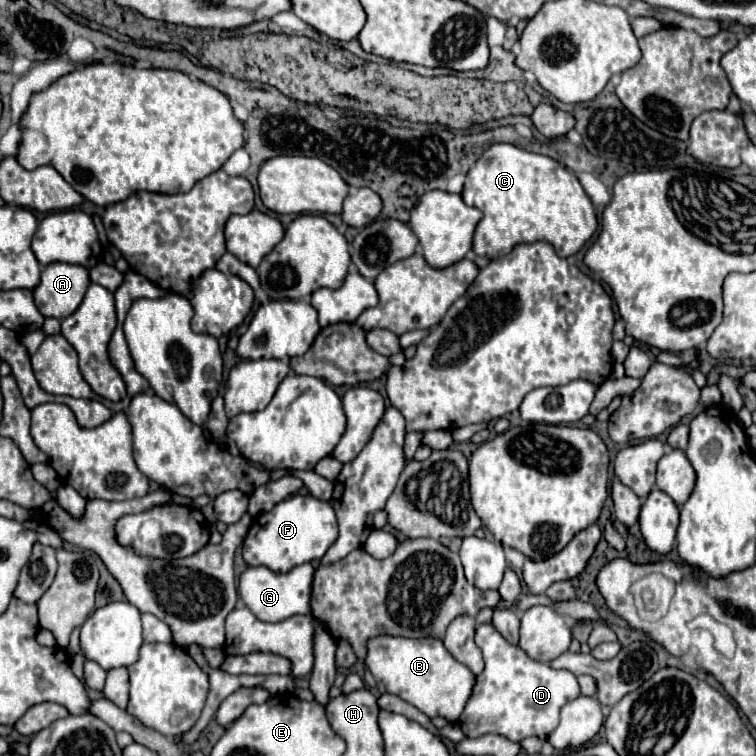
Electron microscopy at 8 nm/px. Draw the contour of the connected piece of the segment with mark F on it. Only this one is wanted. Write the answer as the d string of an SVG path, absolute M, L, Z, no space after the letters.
M294 494L278 502L270 512L256 516L242 544L246 566L266 566L272 572L288 572L304 562L318 562L338 538L338 522L328 502Z

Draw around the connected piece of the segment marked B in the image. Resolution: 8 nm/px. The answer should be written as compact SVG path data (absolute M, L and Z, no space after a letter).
M376 636L376 640L368 642L366 666L376 678L378 690L396 694L398 698L416 706L428 718L442 716L448 722L458 722L472 688L476 684L476 676L460 664L436 638L400 638L400 636Z

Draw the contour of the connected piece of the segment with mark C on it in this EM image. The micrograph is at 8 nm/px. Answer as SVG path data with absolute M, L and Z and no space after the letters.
M492 144L484 154L478 158L478 162L470 168L466 174L466 184L462 190L462 198L466 204L476 206L484 212L484 218L478 222L474 232L474 254L486 256L490 260L508 254L514 246L524 242L550 242L560 258L568 258L576 254L596 232L598 220L594 214L594 206L584 192L578 178L566 170L560 162L534 154L522 148L516 148L514 144Z

